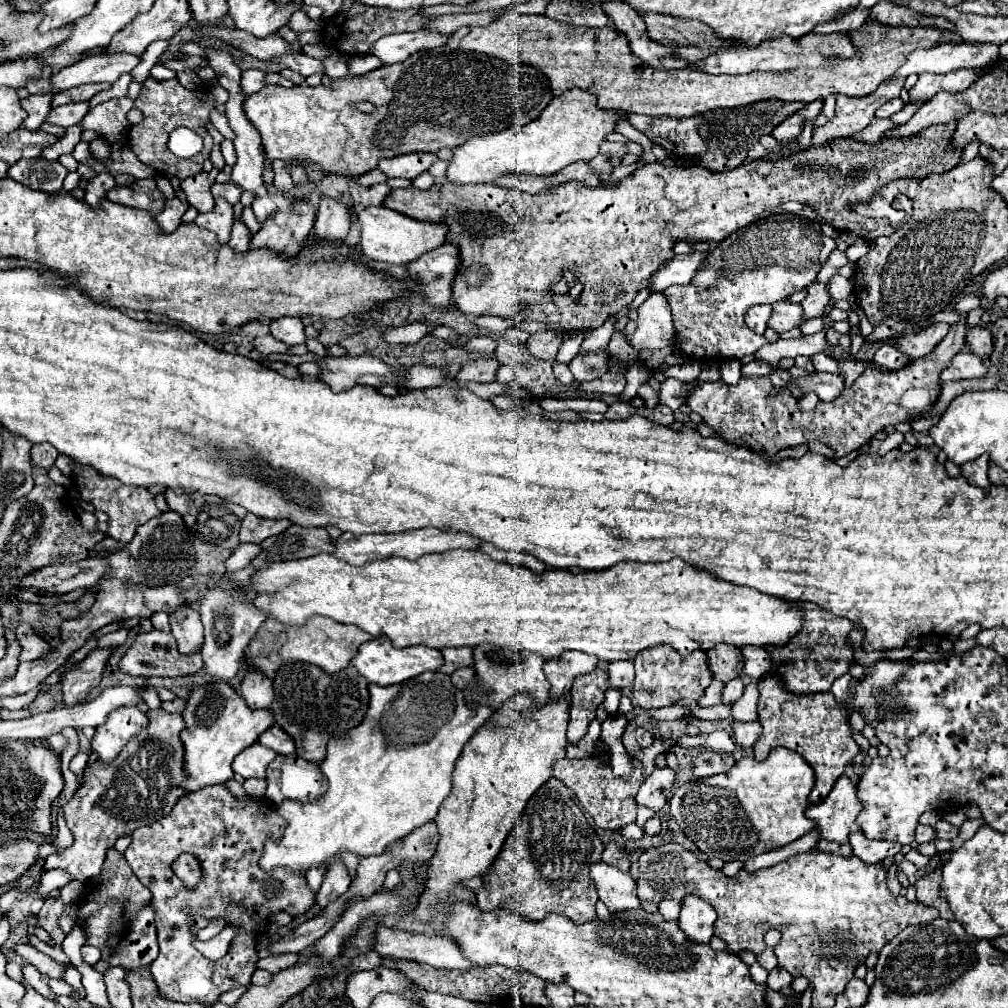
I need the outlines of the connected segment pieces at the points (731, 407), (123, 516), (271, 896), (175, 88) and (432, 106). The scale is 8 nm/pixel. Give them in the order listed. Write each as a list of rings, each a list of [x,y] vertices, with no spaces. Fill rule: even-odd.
[[[966,313],[960,315],[960,321],[950,325],[948,335],[942,339],[942,343],[926,355],[926,359],[920,359],[918,363],[912,363],[896,373],[878,373],[878,371],[864,371],[852,387],[848,387],[840,397],[836,397],[830,403],[818,401],[812,411],[802,411],[798,409],[798,399],[792,397],[790,391],[786,389],[776,389],[768,377],[740,377],[738,385],[726,385],[724,381],[714,381],[714,383],[702,383],[698,391],[686,401],[692,411],[696,411],[706,425],[710,425],[722,439],[738,445],[746,445],[752,451],[758,451],[762,457],[772,457],[782,449],[796,447],[796,445],[806,445],[808,441],[820,441],[828,445],[830,449],[836,451],[836,455],[848,455],[850,451],[856,451],[860,447],[860,439],[872,439],[878,431],[882,431],[886,425],[896,425],[902,421],[914,421],[928,413],[934,407],[934,401],[938,401],[940,395],[940,379],[938,375],[950,365],[952,357],[960,353],[960,349],[966,343]]]
[[[74,463],[72,479],[74,479],[74,485],[80,491],[82,501],[94,505],[96,511],[104,511],[110,517],[108,519],[108,537],[112,537],[116,541],[128,543],[134,537],[134,531],[136,531],[138,525],[160,515],[160,511],[156,509],[156,503],[154,503],[154,495],[144,487],[122,485],[122,483],[118,483],[118,479],[106,477],[106,475],[98,473],[94,467],[80,465],[80,463]]]
[[[212,785],[212,787],[204,787],[202,791],[184,795],[174,805],[168,817],[160,819],[158,823],[140,827],[138,831],[132,833],[132,843],[126,849],[124,857],[132,867],[134,875],[140,879],[140,883],[146,885],[152,893],[150,905],[154,907],[154,913],[156,913],[154,925],[158,933],[160,953],[152,961],[150,971],[164,997],[170,997],[180,1003],[202,1001],[202,1003],[214,1005],[222,993],[242,985],[248,987],[250,977],[256,971],[256,963],[258,963],[256,939],[264,935],[266,927],[270,925],[272,913],[286,911],[286,913],[302,915],[314,905],[314,891],[306,885],[306,879],[298,871],[292,871],[286,867],[264,871],[258,863],[264,851],[264,843],[268,839],[280,841],[284,827],[286,827],[286,821],[278,815],[276,805],[272,805],[272,801],[238,799],[226,789],[226,785]],[[182,853],[190,853],[196,859],[202,859],[202,877],[194,889],[186,889],[184,883],[180,883],[180,879],[172,873],[170,865]],[[190,915],[202,915],[208,921],[220,917],[220,919],[226,919],[226,925],[234,925],[236,929],[240,929],[240,933],[232,939],[232,951],[218,961],[208,961],[206,957],[202,957],[202,953],[196,947],[192,947],[194,939],[192,939]]]
[[[148,77],[142,83],[142,91],[140,91],[138,99],[134,101],[134,107],[144,113],[144,121],[134,125],[134,127],[130,127],[128,141],[130,141],[132,151],[138,155],[140,161],[144,161],[144,165],[154,167],[154,171],[162,171],[162,173],[174,175],[178,179],[186,179],[186,177],[196,175],[196,173],[202,171],[202,163],[210,157],[210,151],[212,151],[212,137],[206,131],[208,115],[210,115],[210,109],[214,107],[214,97],[212,97],[210,89],[202,87],[202,89],[190,91],[190,89],[182,87],[178,83],[178,79],[156,81],[156,79]],[[176,127],[194,129],[194,132],[204,139],[204,149],[196,157],[180,159],[180,157],[176,157],[174,153],[168,151],[168,135]]]
[[[436,47],[430,51],[418,51],[402,63],[382,65],[380,69],[366,75],[348,75],[342,79],[334,79],[330,87],[298,85],[286,89],[278,85],[264,85],[258,93],[246,97],[244,111],[252,125],[260,131],[264,155],[268,159],[284,159],[286,163],[290,163],[292,159],[298,159],[300,163],[304,159],[310,159],[318,163],[326,173],[360,177],[376,169],[380,159],[416,151],[436,153],[442,147],[454,149],[470,137],[482,133],[496,133],[504,131],[506,127],[528,125],[546,109],[552,97],[554,95],[546,75],[532,65],[508,63],[504,59],[496,59],[476,51]],[[356,101],[370,101],[376,109],[372,111],[372,115],[352,109],[350,103]]]

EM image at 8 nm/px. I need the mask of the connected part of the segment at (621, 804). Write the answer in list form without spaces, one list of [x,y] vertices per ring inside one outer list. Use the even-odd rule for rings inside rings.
[[[596,755],[584,757],[584,759],[562,759],[558,763],[554,763],[554,777],[560,779],[568,789],[574,791],[576,799],[582,803],[582,807],[592,815],[592,819],[596,821],[598,827],[602,829],[622,829],[628,823],[636,821],[636,793],[638,787],[644,783],[644,769],[642,763],[638,759],[632,757],[634,763],[634,771],[630,771],[624,777],[616,777],[612,773],[610,761],[602,761]]]

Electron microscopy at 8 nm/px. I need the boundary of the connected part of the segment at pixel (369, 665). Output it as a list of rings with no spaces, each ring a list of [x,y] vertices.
[[[380,635],[368,643],[362,643],[356,659],[352,659],[352,665],[358,669],[358,673],[362,673],[368,679],[368,683],[378,683],[384,687],[408,681],[412,677],[418,677],[420,673],[426,673],[426,671],[438,671],[442,667],[442,663],[444,663],[444,657],[438,649],[432,649],[426,645],[396,649],[396,647],[392,647],[392,643],[386,635]]]

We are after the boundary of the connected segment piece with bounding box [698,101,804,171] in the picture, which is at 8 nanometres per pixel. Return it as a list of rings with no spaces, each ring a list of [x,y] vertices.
[[[758,101],[754,105],[746,107],[734,107],[734,109],[714,109],[702,113],[702,123],[698,127],[700,137],[706,143],[706,153],[698,155],[698,161],[702,167],[710,171],[728,171],[738,167],[748,159],[748,149],[758,143],[762,135],[770,135],[772,129],[782,123],[788,115],[804,107],[802,103],[782,103],[782,101]]]

